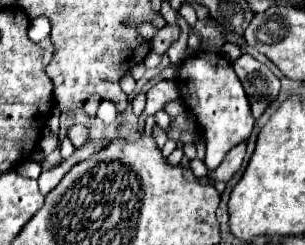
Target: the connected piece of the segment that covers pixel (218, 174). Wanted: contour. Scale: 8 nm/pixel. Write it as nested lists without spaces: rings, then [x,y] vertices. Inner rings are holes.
[[[237,144],[237,148],[231,148],[229,156],[225,156],[225,160],[219,164],[219,168],[209,172],[209,178],[229,182],[231,176],[241,168],[241,162],[243,162],[243,156],[245,156],[245,146],[247,144]]]

